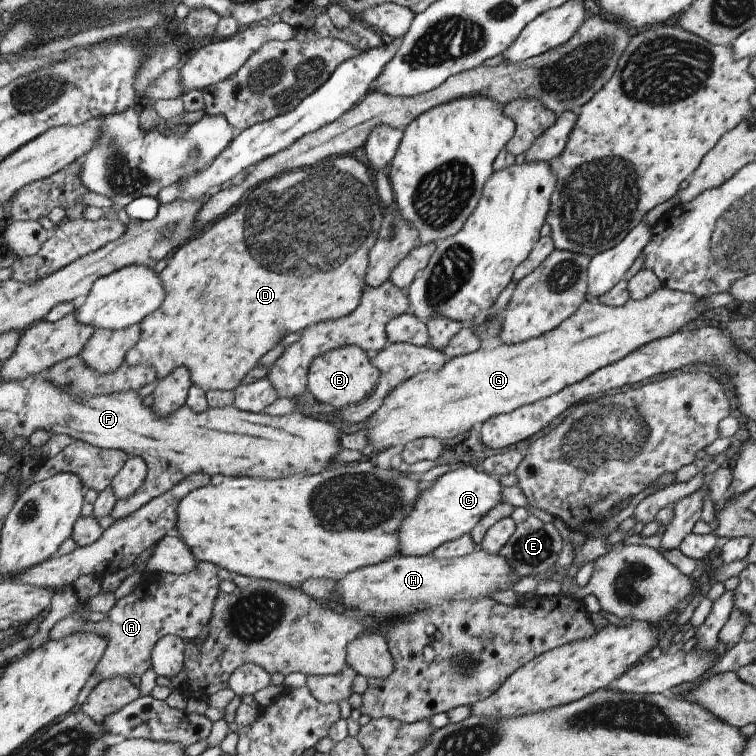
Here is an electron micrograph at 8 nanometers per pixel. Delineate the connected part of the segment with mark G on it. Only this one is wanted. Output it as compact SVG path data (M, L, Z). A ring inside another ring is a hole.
M666 286L658 288L644 300L629 299L620 307L585 300L573 316L564 320L558 328L538 338L519 344L503 343L494 350L480 348L476 352L450 359L444 368L438 371L428 370L398 384L388 396L384 396L382 403L370 414L364 427L368 444L373 446L375 452L380 452L400 444L406 446L408 442L423 437L430 436L444 441L444 438L460 436L476 426L482 426L494 416L513 412L524 405L550 397L550 394L556 394L562 388L584 380L600 368L622 360L624 356L628 356L644 344L679 332L690 320L696 320L703 313L696 306L698 302L702 300L694 294L672 290Z

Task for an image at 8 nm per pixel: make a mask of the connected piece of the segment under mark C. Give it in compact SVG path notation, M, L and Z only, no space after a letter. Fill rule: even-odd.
M468 466L440 476L430 488L422 490L418 500L414 502L412 512L406 516L406 520L402 520L398 528L400 555L431 555L438 546L470 534L483 516L496 504L503 502L504 486L498 479Z

